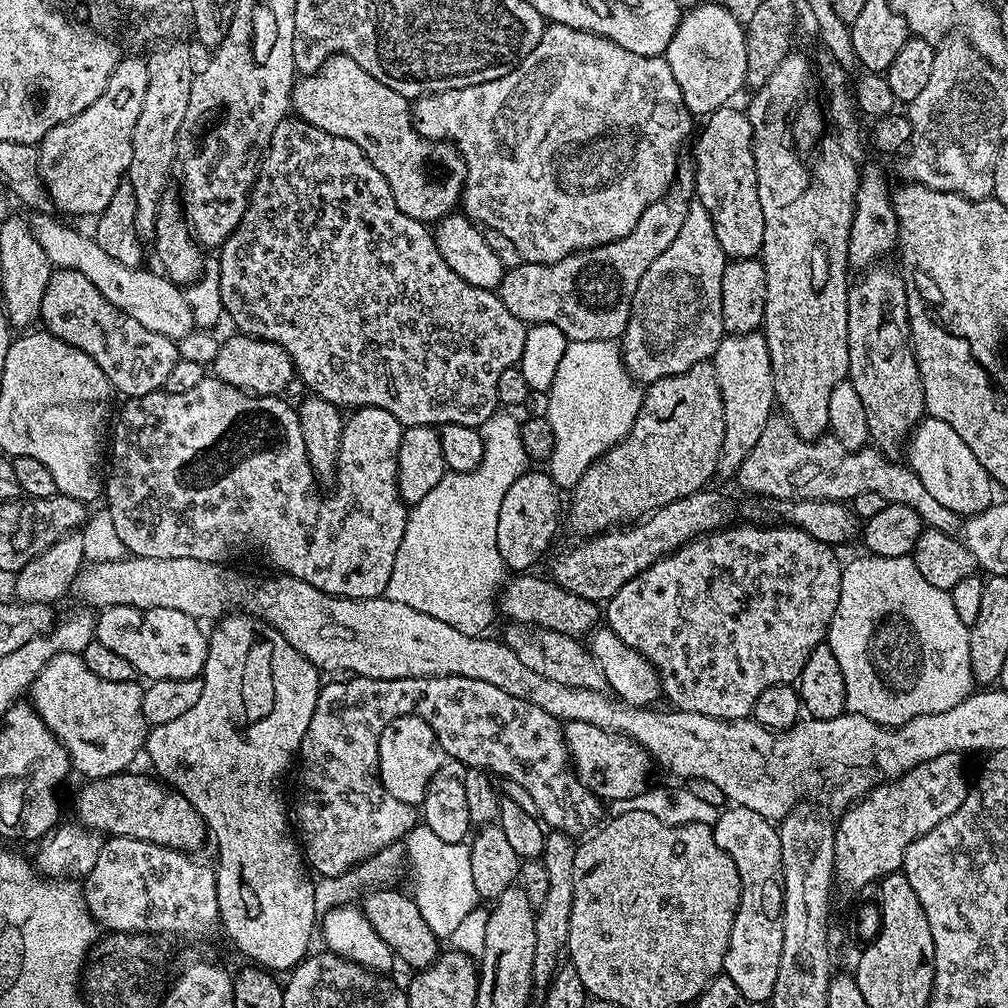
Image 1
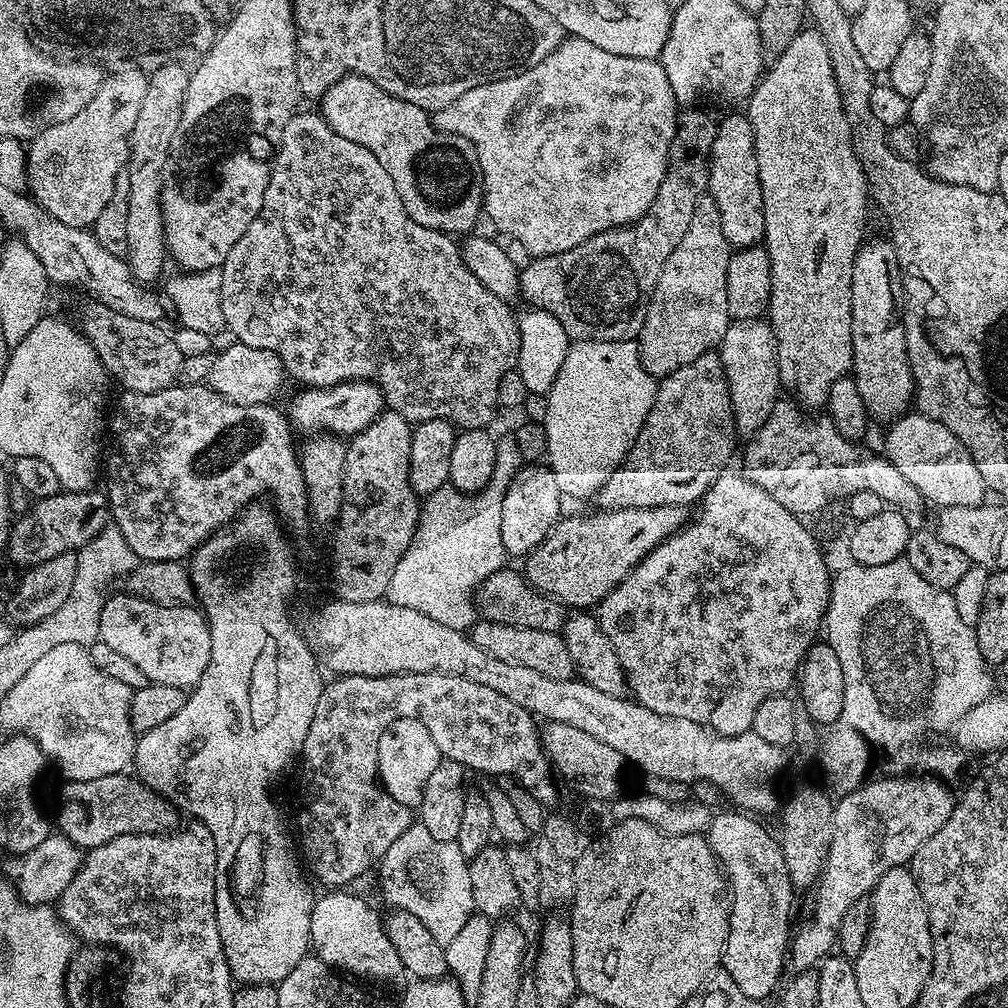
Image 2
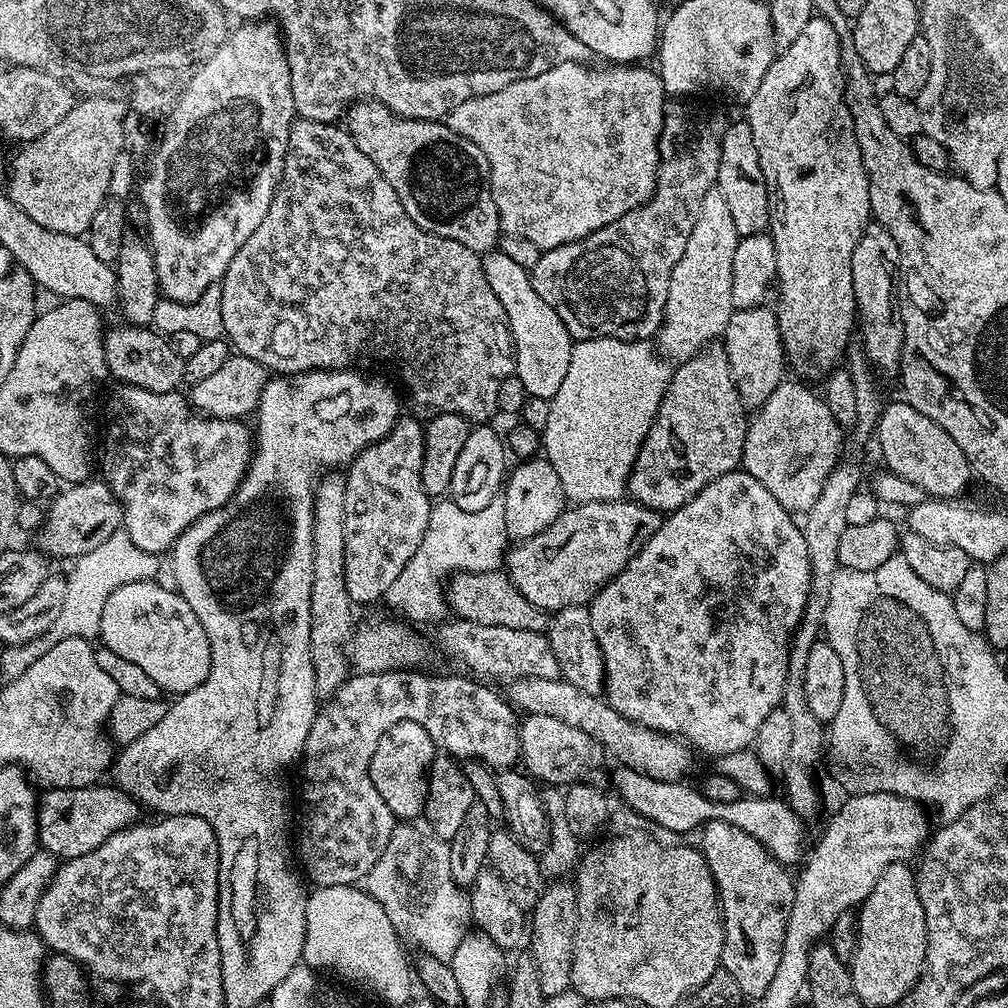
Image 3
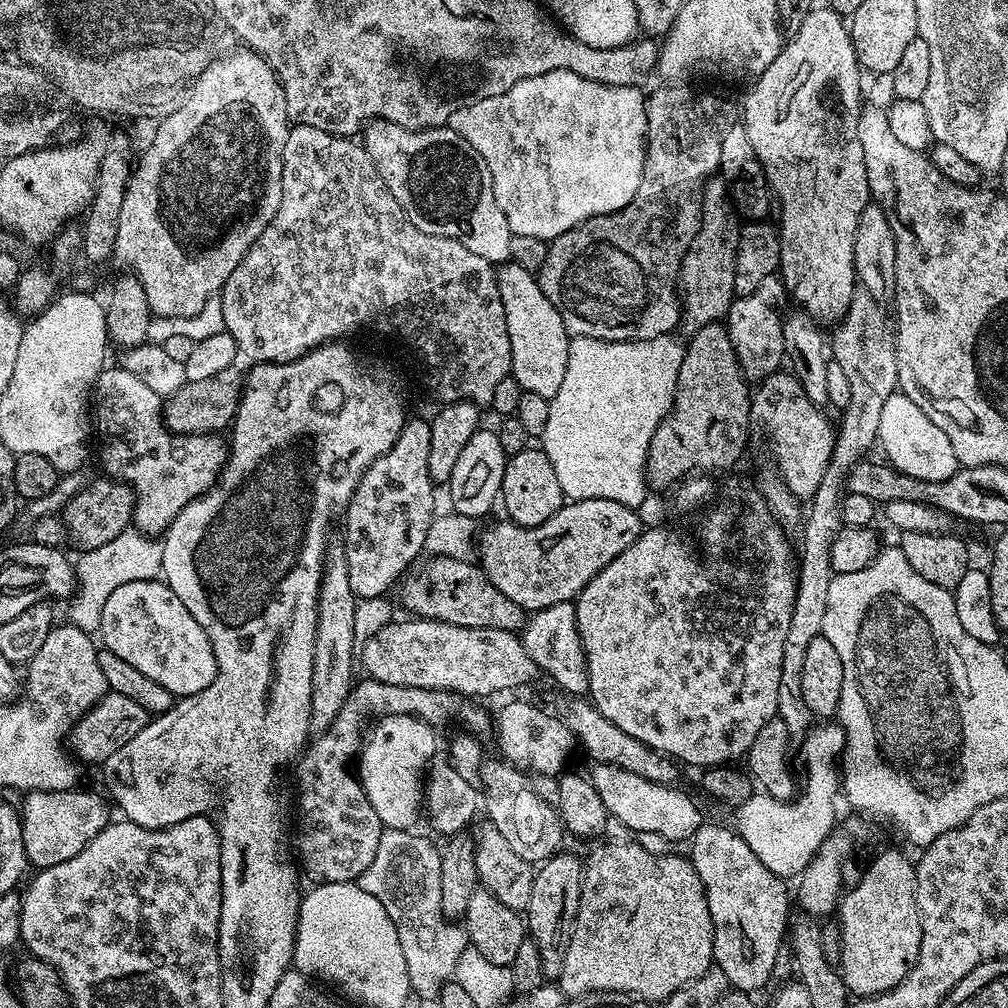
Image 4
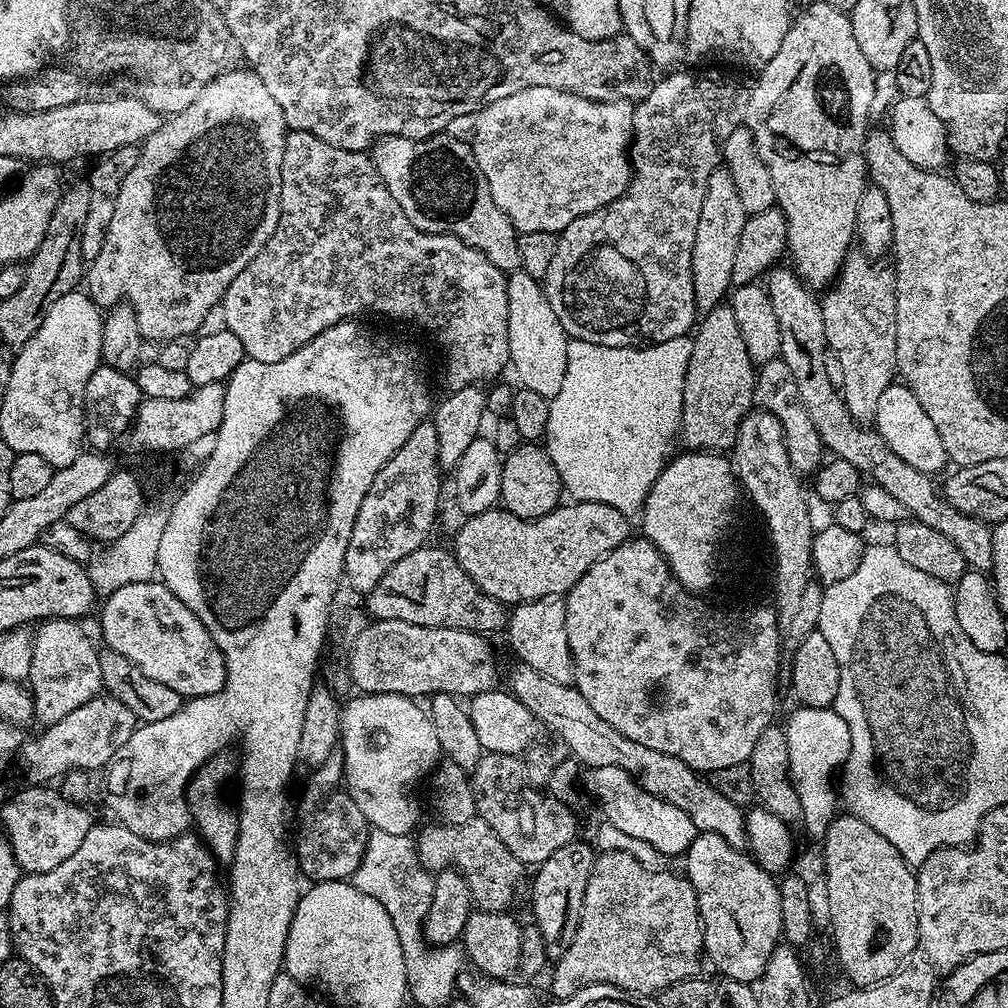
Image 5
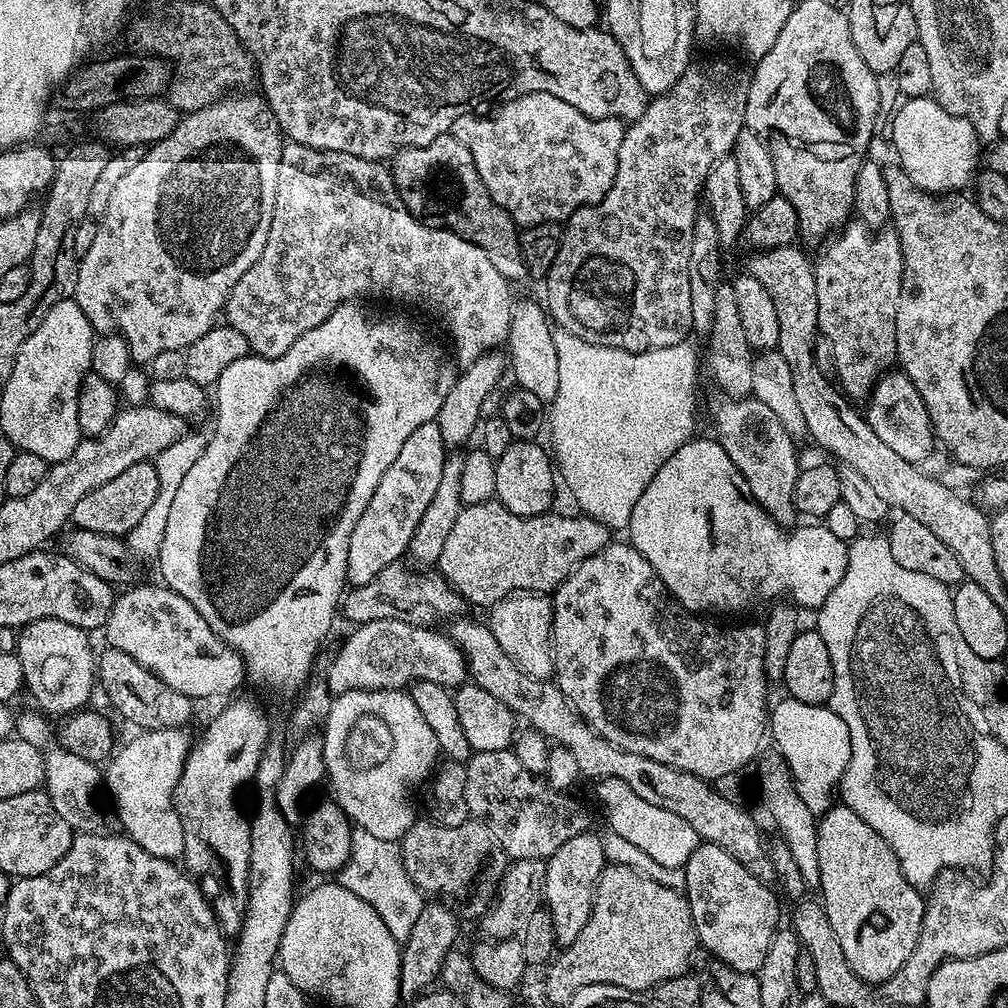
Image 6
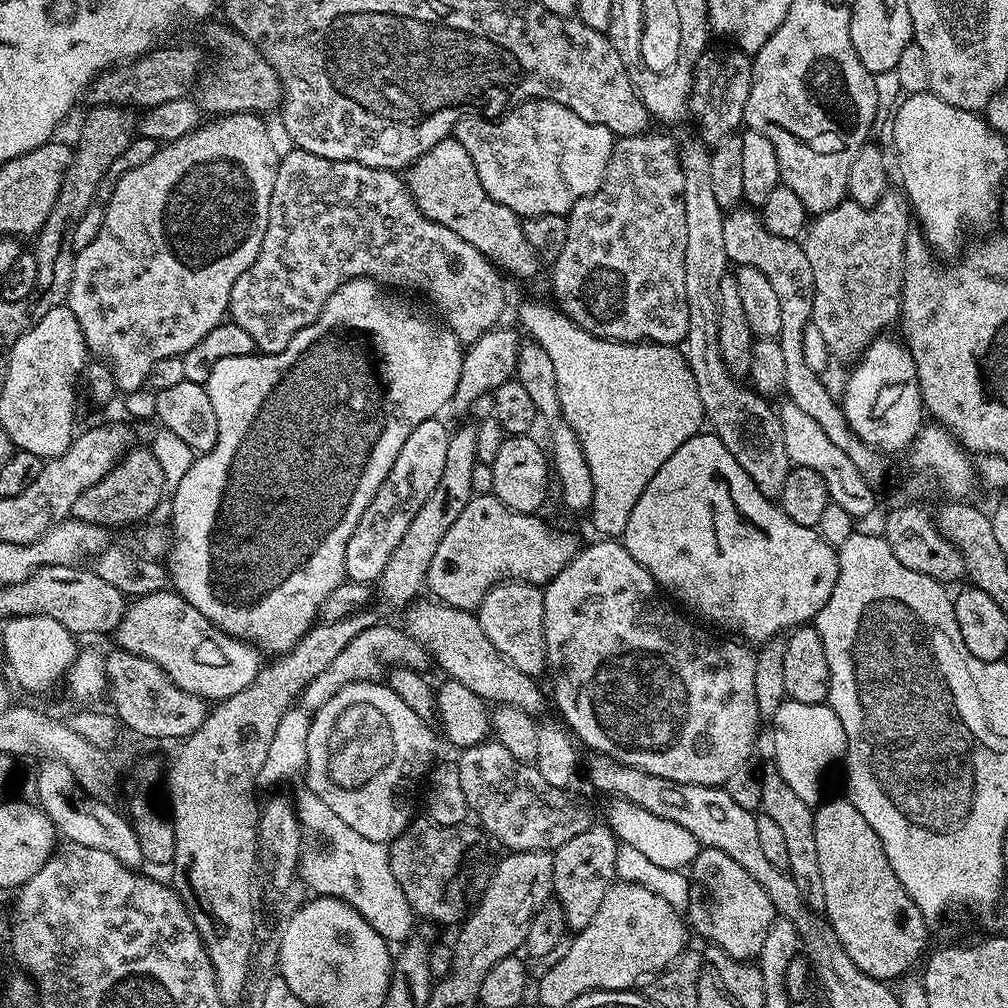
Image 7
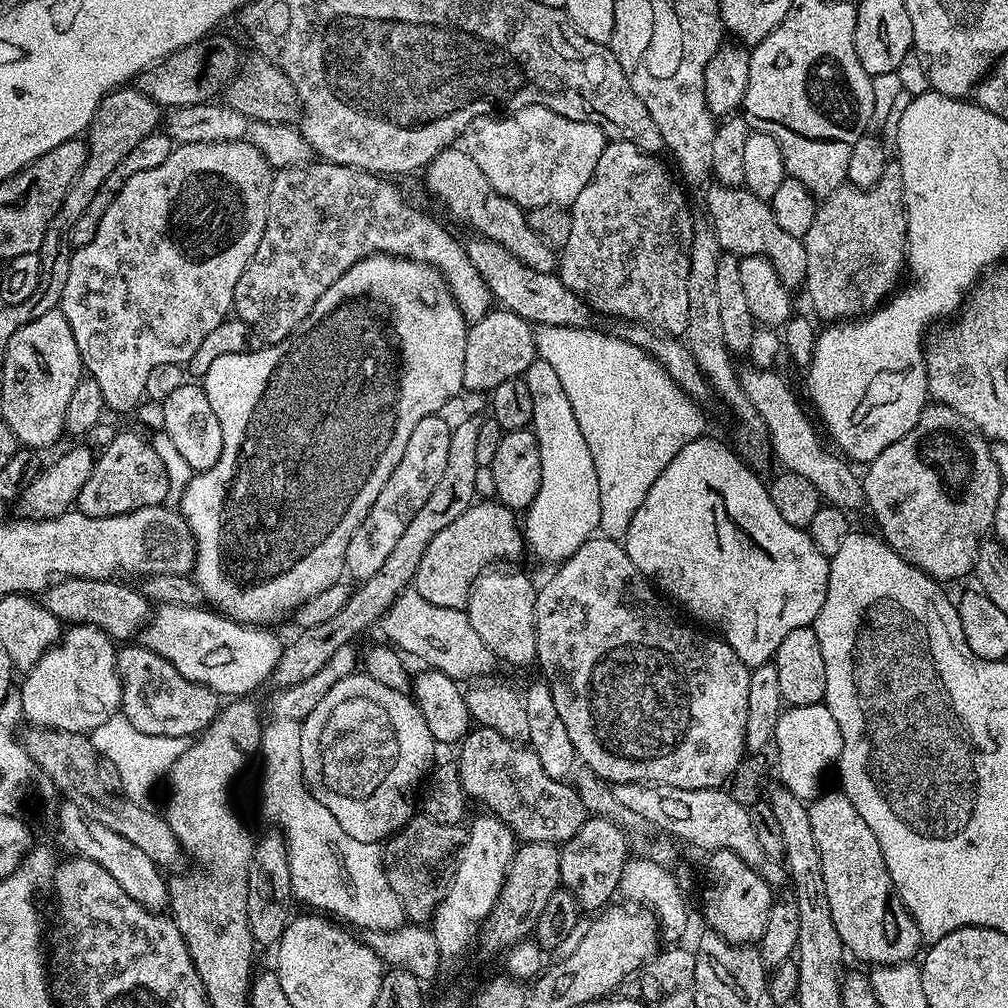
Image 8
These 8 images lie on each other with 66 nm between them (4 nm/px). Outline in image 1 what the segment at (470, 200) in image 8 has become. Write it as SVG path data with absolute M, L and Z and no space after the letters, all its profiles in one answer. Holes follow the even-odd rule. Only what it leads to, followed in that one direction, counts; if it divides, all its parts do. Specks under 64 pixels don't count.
M334 55L328 57L315 74L304 74L297 79L292 88L292 108L301 120L310 122L318 130L326 130L326 134L334 134L338 138L346 138L354 142L366 154L374 166L390 182L390 190L398 202L398 210L402 214L410 214L410 218L425 222L439 222L453 215L461 207L464 194L464 183L468 177L468 163L455 144L447 140L428 140L420 136L416 125L412 122L412 109L409 97L398 94L398 90L390 90L378 78L374 78L354 58Z

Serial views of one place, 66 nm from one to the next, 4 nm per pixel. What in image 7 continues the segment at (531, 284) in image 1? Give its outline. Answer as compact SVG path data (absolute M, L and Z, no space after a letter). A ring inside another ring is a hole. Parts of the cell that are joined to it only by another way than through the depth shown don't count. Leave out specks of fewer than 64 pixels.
M735 46L709 47L698 58L692 85L690 112L709 145L715 146L733 135L744 124L746 102L750 98L753 57ZM737 127L737 128L736 128ZM649 130L641 136L621 136L617 139L606 166L602 186L594 194L582 198L568 211L568 229L566 246L562 254L551 261L552 292L556 295L555 303L561 312L566 313L582 330L594 334L603 340L618 340L625 344L647 342L650 344L683 345L686 338L686 326L690 326L690 314L686 306L686 206L684 205L684 171L680 165L680 153L677 141L663 136L660 132Z

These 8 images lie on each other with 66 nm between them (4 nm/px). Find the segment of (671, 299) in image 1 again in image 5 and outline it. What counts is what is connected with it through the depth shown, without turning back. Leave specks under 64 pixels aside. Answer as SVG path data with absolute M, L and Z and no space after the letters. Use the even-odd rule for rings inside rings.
M717 166L706 182L706 198L702 198L702 218L698 218L698 234L692 251L692 281L696 307L701 313L725 303L733 287L734 253L738 251L738 234L746 226L750 213L738 198L734 178L727 168Z

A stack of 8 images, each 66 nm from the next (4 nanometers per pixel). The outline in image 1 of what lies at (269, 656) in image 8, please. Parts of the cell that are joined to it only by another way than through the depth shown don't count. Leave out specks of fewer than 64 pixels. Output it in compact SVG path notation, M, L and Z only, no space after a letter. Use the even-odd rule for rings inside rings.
M110 606L99 609L94 620L94 638L102 642L114 654L126 658L130 666L134 666L137 677L145 681L165 680L166 678L197 678L204 671L206 654L208 653L208 636L203 632L201 621L195 620L182 610L166 610L165 608L135 608L134 606Z

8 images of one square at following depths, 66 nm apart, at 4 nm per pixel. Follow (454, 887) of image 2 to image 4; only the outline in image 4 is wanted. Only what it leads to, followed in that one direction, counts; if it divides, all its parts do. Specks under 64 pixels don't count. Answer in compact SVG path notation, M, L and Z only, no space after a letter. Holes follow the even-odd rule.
M402 828L384 831L374 862L366 866L358 883L366 894L374 894L390 914L398 930L398 942L402 942L402 954L406 954L408 972L413 976L413 993L420 1000L435 1000L442 986L453 979L458 958L469 948L470 941L467 931L459 923L449 922L442 910L441 849L416 834Z

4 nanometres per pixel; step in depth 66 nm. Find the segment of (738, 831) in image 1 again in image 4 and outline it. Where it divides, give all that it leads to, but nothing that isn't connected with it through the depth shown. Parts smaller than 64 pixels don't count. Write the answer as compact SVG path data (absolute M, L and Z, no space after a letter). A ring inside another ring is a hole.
M704 822L690 839L690 859L694 870L698 870L698 878L702 878L702 886L706 894L706 902L710 910L710 918L714 926L715 967L726 974L729 985L737 992L756 994L756 991L769 979L773 979L776 963L782 955L786 944L786 933L790 928L788 920L788 900L790 904L790 888L786 880L772 873L758 860L747 842L731 827L723 828L720 824Z

